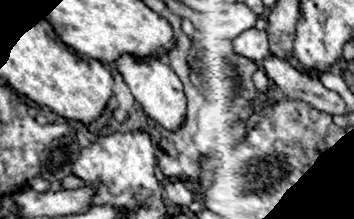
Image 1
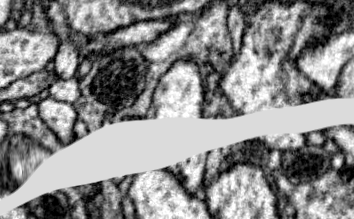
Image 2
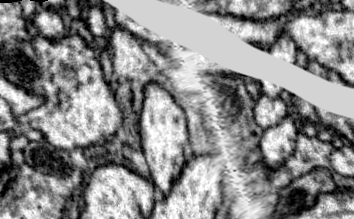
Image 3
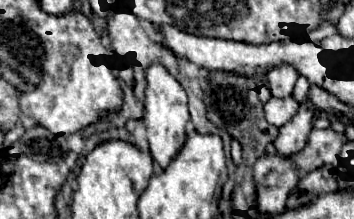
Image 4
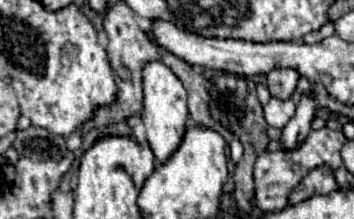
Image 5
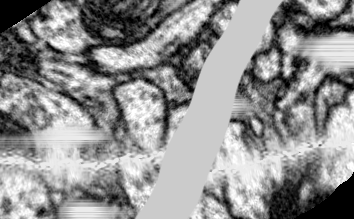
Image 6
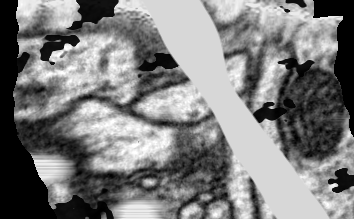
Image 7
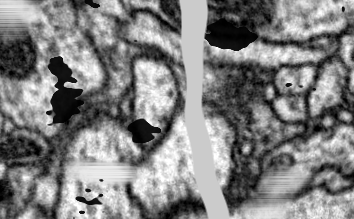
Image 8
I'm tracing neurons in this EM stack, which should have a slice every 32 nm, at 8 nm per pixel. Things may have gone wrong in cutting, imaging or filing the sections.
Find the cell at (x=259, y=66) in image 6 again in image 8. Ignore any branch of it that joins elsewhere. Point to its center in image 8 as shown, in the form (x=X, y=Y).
(x=293, y=109)

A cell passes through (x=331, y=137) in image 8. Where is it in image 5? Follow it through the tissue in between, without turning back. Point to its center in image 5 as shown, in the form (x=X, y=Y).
(x=277, y=173)

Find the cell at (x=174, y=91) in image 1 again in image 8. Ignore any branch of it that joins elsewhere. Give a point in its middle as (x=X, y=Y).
(x=156, y=92)

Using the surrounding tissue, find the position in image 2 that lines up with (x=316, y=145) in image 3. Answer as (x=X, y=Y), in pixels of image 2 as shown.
(x=18, y=113)

